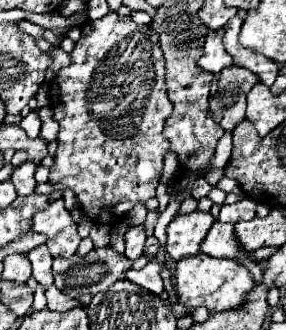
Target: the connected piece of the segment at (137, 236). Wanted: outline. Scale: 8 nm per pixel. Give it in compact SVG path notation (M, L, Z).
M138 225L138 227L130 227L128 233L126 233L126 251L124 255L128 259L138 259L142 257L144 253L144 241L146 241L146 235L144 235L144 227Z

